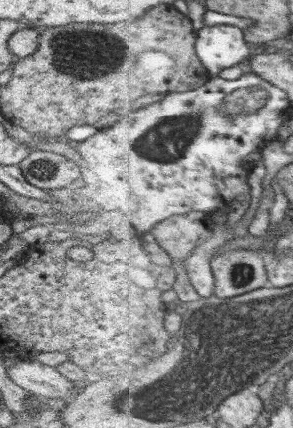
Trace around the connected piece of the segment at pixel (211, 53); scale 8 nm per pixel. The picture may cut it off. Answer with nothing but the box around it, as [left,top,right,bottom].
[197,26,257,76]

